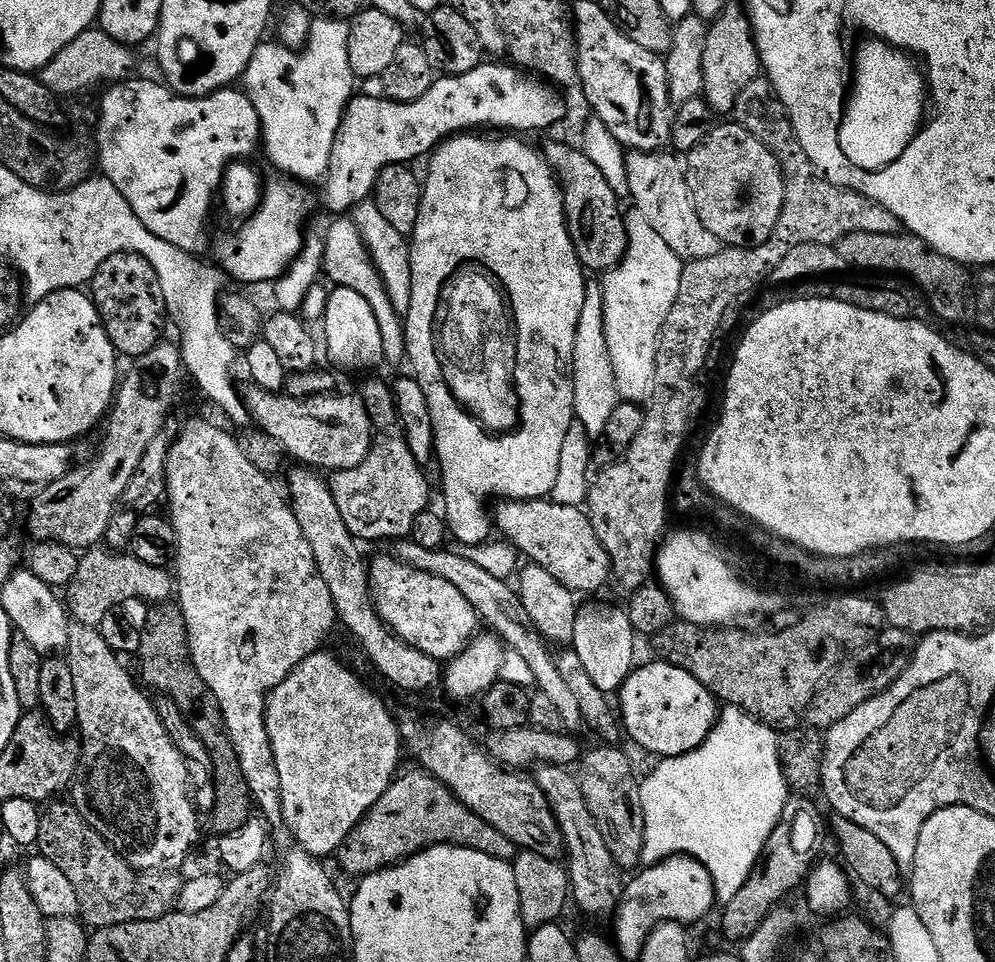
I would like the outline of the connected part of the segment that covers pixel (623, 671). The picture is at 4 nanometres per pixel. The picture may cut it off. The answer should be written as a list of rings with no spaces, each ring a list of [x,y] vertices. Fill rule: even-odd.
[[[600,602],[583,603],[575,616],[574,638],[571,645],[596,687],[603,692],[617,693],[633,671],[636,664],[636,661],[634,662],[636,640],[638,641],[637,635],[623,607],[618,608]]]

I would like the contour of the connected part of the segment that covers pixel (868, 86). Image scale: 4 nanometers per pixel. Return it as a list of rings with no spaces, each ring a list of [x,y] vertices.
[[[868,38],[868,41],[854,52],[854,79],[850,84],[844,121],[840,127],[840,145],[846,158],[850,158],[854,166],[867,172],[877,172],[890,166],[904,153],[906,146],[910,146],[910,142],[925,123],[929,100],[930,89],[921,65],[904,49],[896,48],[886,40]]]

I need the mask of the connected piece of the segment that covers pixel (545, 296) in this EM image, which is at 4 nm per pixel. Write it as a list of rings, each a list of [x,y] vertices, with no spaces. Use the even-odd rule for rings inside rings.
[[[457,134],[444,141],[435,152],[431,153],[428,164],[428,177],[423,177],[422,183],[424,193],[422,194],[422,210],[418,214],[416,229],[410,237],[410,270],[412,271],[413,294],[410,297],[410,306],[404,325],[404,340],[408,343],[406,353],[407,363],[412,363],[411,375],[415,377],[422,393],[426,396],[426,403],[430,408],[430,419],[434,426],[434,438],[436,439],[435,459],[440,460],[440,476],[444,479],[444,508],[442,515],[447,521],[447,531],[451,539],[456,539],[460,546],[475,546],[485,543],[489,539],[488,532],[480,528],[480,500],[487,496],[500,496],[501,501],[505,500],[543,500],[551,497],[554,482],[558,482],[558,474],[566,460],[566,445],[568,442],[568,431],[574,423],[574,392],[572,390],[572,359],[574,358],[574,338],[578,334],[578,317],[582,314],[582,302],[586,298],[588,284],[586,270],[580,265],[578,254],[574,250],[574,242],[568,233],[568,223],[564,217],[564,199],[560,193],[560,185],[556,179],[556,173],[549,166],[544,158],[543,151],[539,147],[531,148],[527,139],[516,134],[500,134],[497,140],[487,140],[484,134]],[[464,256],[476,256],[476,260],[488,260],[500,276],[504,276],[504,284],[512,288],[512,296],[516,296],[516,316],[520,316],[520,396],[524,396],[524,428],[520,428],[520,436],[508,436],[508,440],[488,440],[456,404],[452,404],[452,396],[444,392],[444,384],[440,384],[440,372],[436,372],[436,360],[432,360],[432,308],[436,308],[436,288],[440,288],[440,280],[444,280],[444,272],[456,264],[456,260],[464,260]]]

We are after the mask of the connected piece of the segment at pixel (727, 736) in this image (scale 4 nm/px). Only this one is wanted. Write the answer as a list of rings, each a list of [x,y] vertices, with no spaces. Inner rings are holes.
[[[724,706],[719,709],[716,725],[702,746],[681,756],[661,759],[657,764],[660,765],[648,777],[643,777],[640,785],[644,815],[643,863],[651,866],[672,856],[692,856],[709,871],[716,900],[734,898],[746,878],[750,878],[750,870],[754,870],[766,838],[778,826],[790,795],[780,765],[776,729],[742,710]]]

